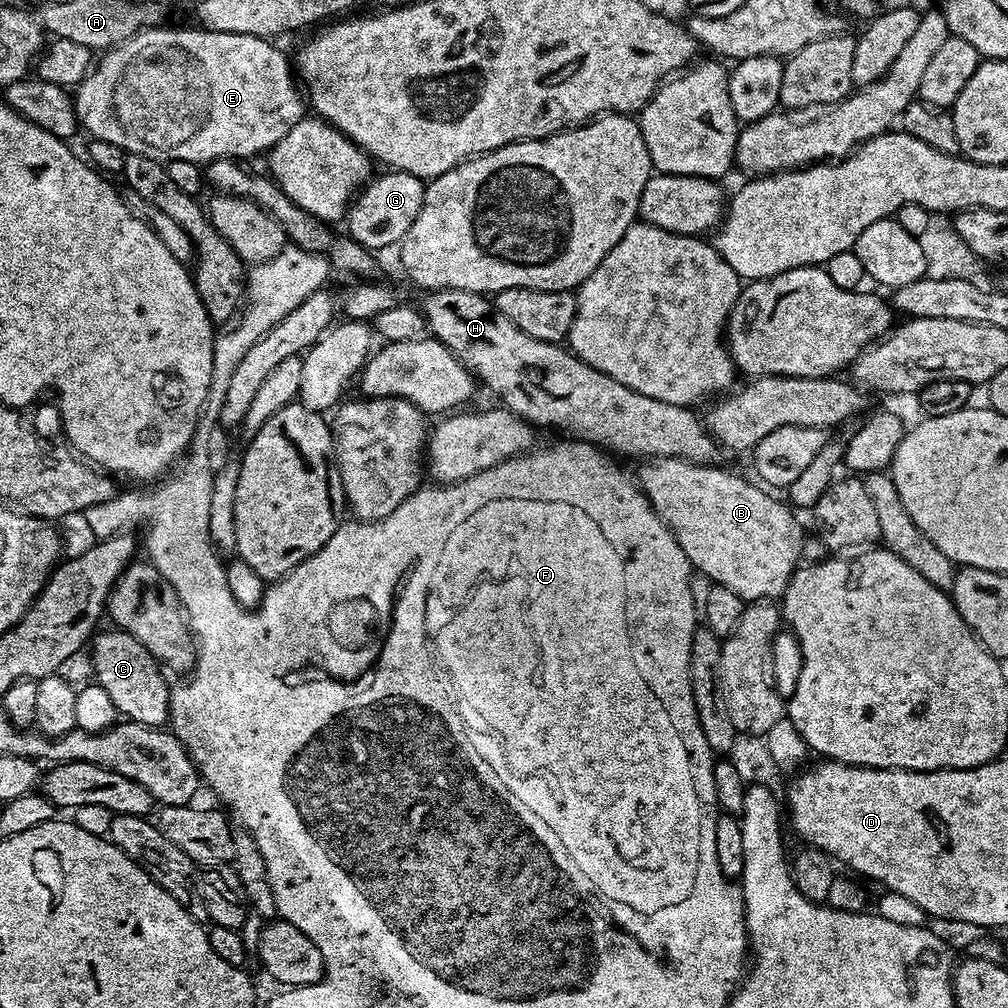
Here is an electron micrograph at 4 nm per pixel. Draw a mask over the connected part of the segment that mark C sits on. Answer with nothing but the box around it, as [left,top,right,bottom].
[90,630,172,728]

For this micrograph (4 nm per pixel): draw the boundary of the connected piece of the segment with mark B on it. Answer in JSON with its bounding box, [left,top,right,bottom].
[639,459,806,602]

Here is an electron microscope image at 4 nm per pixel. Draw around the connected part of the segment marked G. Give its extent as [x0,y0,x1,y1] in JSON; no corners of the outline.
[346,171,425,250]

